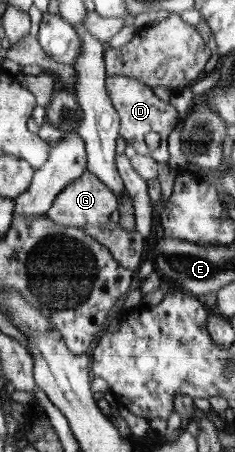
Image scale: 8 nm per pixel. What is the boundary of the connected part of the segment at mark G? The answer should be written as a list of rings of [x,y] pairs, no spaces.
[[[85,170],[75,181],[72,181],[60,195],[53,201],[52,207],[47,211],[49,220],[56,223],[65,223],[75,228],[84,226],[104,227],[109,226],[109,215],[117,209],[117,195],[108,185],[93,172]]]

